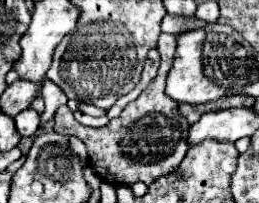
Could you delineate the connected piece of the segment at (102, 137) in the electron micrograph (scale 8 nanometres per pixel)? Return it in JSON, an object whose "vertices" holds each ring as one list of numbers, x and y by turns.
{"vertices":[[161,34,159,42,157,42,157,52,161,54,161,68,157,78,141,92,141,96,133,102,129,102,123,110,123,114,119,118,113,118,107,126,103,128,87,128,83,124,79,124,75,118,65,118,59,122,61,130,65,134,75,134,85,146,87,146,87,154,89,154,89,166,95,170,95,174,109,182,109,184,135,184,135,182,145,182,147,186,151,182,155,182,159,176,165,176,169,172,173,172,175,168,179,168,181,160,185,158,187,150,189,150,189,122,179,114,177,110,177,102,171,102,171,98,167,98,165,94,165,80,169,74,169,68,173,64,173,52,175,52,175,36,171,34]]}

